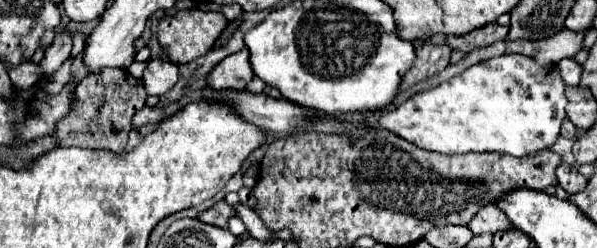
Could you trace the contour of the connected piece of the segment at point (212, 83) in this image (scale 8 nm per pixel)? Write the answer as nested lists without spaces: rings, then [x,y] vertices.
[[[247,48],[223,58],[207,76],[207,88],[213,90],[245,90],[247,82],[253,78]]]

